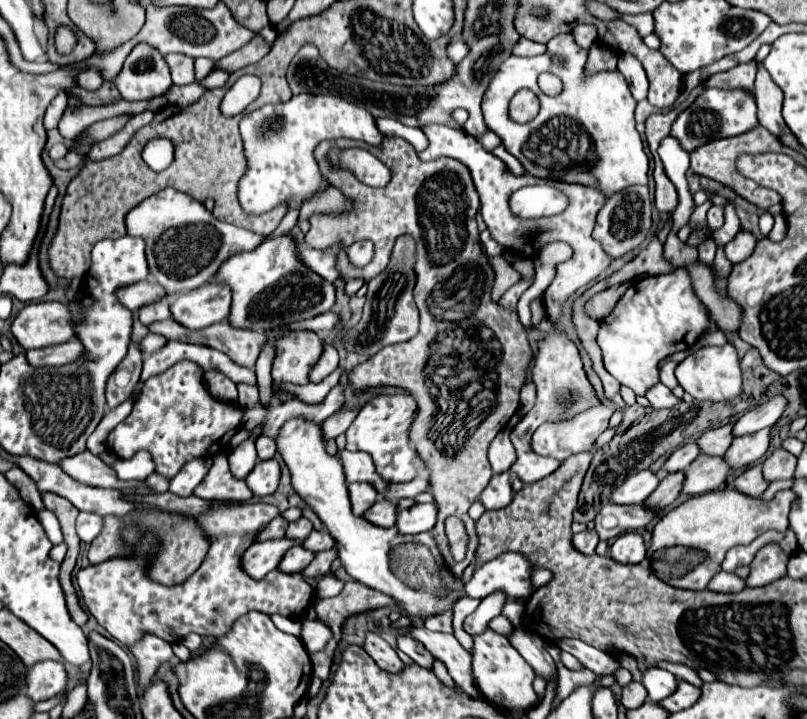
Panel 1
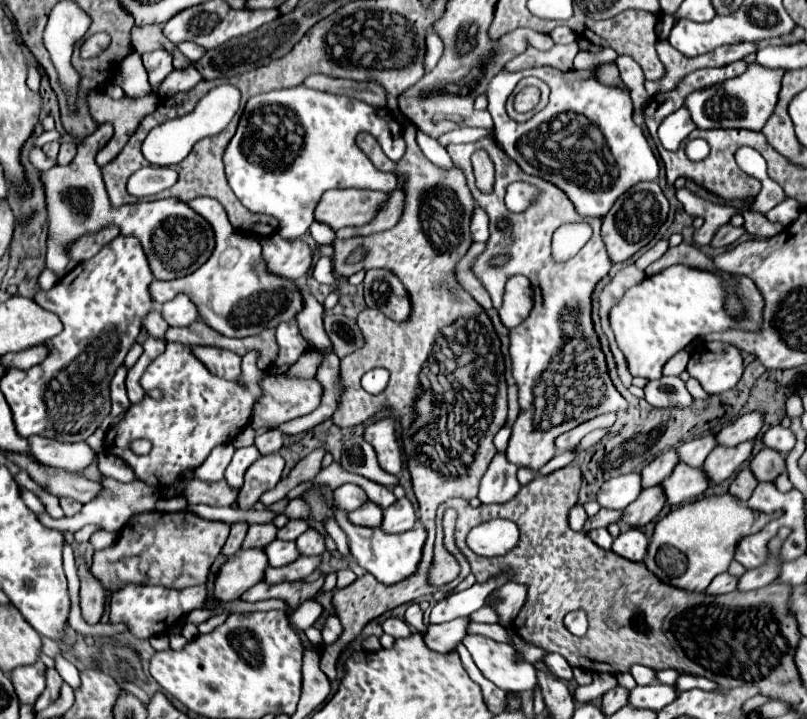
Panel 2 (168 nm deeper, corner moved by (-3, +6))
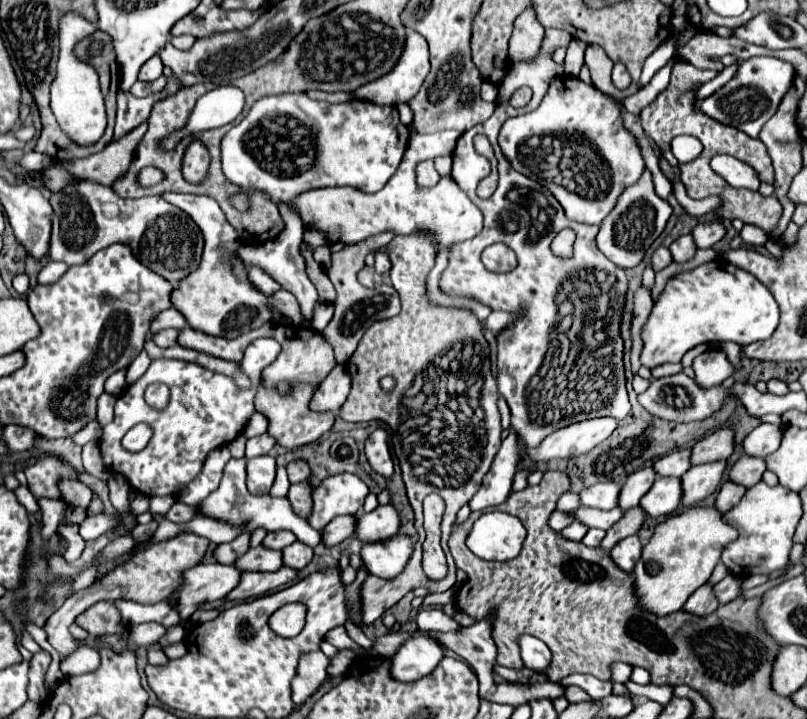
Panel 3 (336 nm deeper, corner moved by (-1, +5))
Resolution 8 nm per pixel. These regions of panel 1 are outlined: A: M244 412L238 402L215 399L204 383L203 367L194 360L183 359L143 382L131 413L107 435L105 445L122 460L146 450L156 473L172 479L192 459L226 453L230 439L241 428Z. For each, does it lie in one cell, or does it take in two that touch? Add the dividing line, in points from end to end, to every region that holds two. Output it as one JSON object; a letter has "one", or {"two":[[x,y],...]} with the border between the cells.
{"A":"one"}

